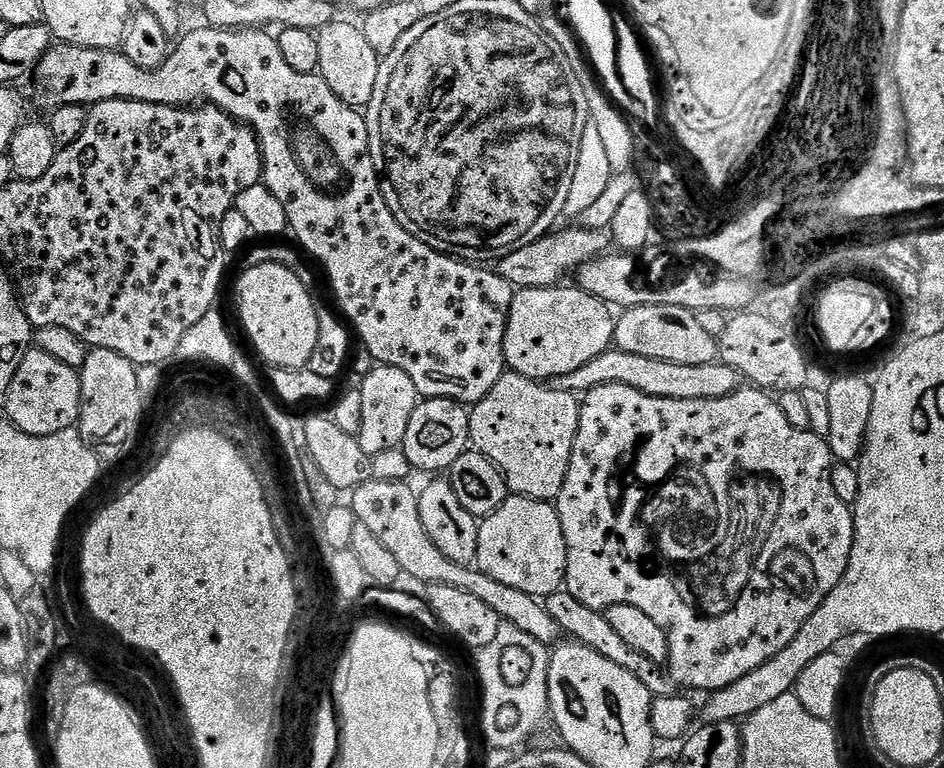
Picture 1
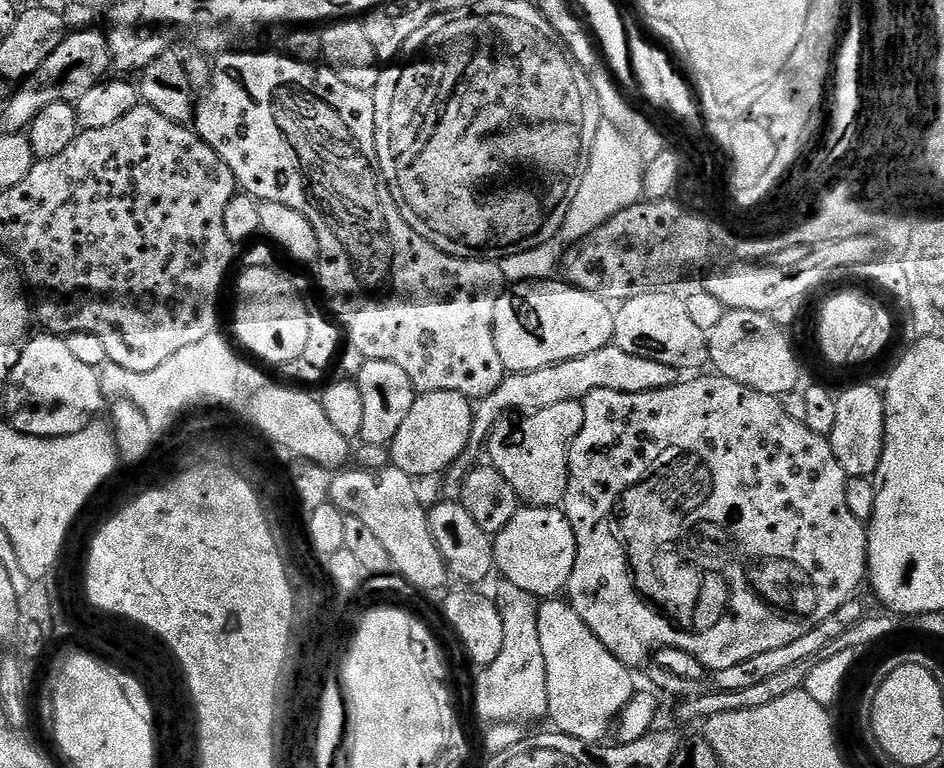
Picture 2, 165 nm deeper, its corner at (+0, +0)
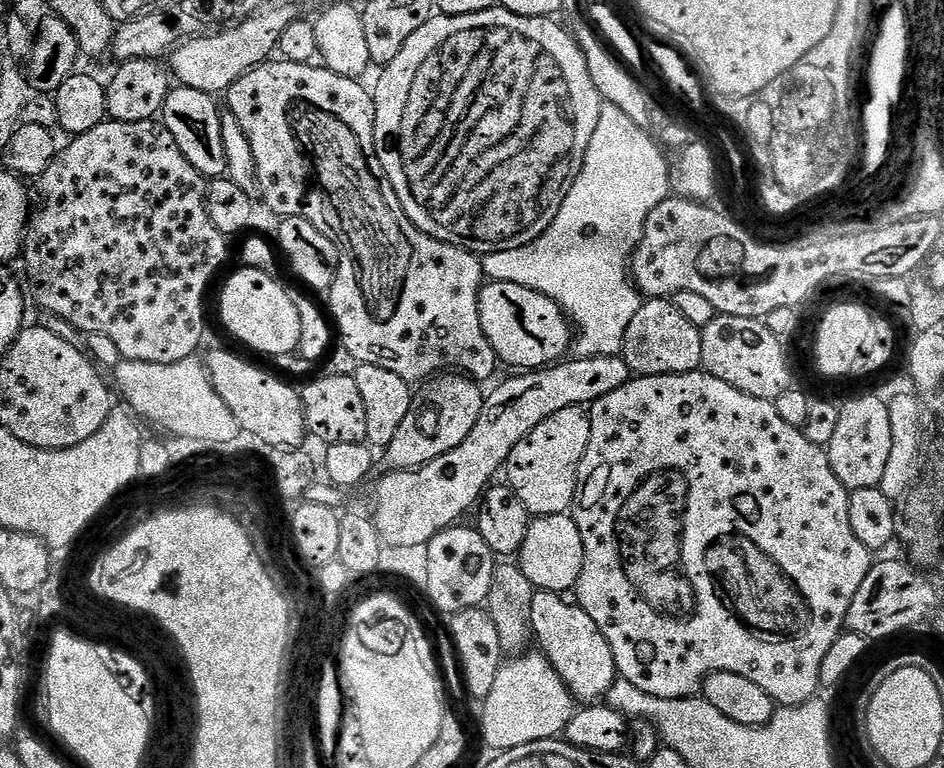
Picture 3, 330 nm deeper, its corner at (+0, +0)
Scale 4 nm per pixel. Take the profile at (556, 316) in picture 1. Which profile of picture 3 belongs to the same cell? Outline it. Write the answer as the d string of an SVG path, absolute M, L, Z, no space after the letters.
M497 280L485 283L480 289L480 317L484 337L490 342L490 346L494 346L497 361L501 365L509 364L512 370L535 370L549 367L563 361L574 344L574 328L569 317L565 316L564 309L550 298L538 294L538 290L530 290L514 282Z

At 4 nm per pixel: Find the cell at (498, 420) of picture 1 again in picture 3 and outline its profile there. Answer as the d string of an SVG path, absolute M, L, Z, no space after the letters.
M575 404L566 410L558 410L558 414L550 414L542 426L534 426L534 430L530 430L514 450L510 450L506 483L518 498L522 498L522 506L526 506L529 516L562 516L571 509L576 502L576 488L580 484L578 466L582 462L582 454L586 454L586 446L590 446L590 412L587 407Z

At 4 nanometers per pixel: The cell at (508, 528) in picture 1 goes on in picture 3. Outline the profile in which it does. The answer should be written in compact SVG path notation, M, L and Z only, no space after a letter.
M571 515L535 517L532 525L526 530L526 542L522 542L520 547L518 565L536 590L571 593L584 565L582 534L578 534L578 526Z

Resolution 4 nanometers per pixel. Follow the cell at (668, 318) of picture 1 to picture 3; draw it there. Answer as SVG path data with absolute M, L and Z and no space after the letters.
M648 298L641 303L638 314L630 318L630 326L624 339L624 361L628 363L629 373L636 376L669 376L670 374L686 374L695 372L702 365L701 329L694 326L682 315L676 303L668 298Z

